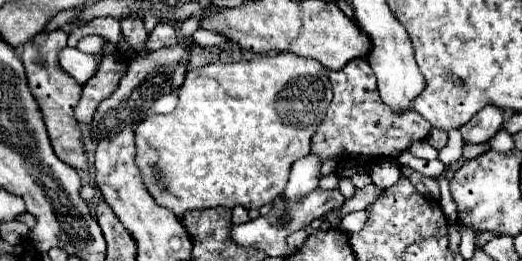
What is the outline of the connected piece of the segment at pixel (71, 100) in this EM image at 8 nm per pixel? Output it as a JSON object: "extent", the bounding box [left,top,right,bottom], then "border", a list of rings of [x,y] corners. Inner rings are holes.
{"extent":[21,30,87,170],"border":[[[63,30],[39,32],[29,42],[23,44],[21,60],[27,70],[27,80],[29,80],[31,92],[37,98],[37,102],[41,104],[41,112],[43,112],[55,154],[69,166],[87,170],[87,156],[85,156],[83,144],[81,144],[81,128],[73,116],[73,108],[77,106],[79,96],[81,96],[81,84],[75,78],[67,76],[59,66],[59,52],[65,46],[67,46],[67,34]]]}

